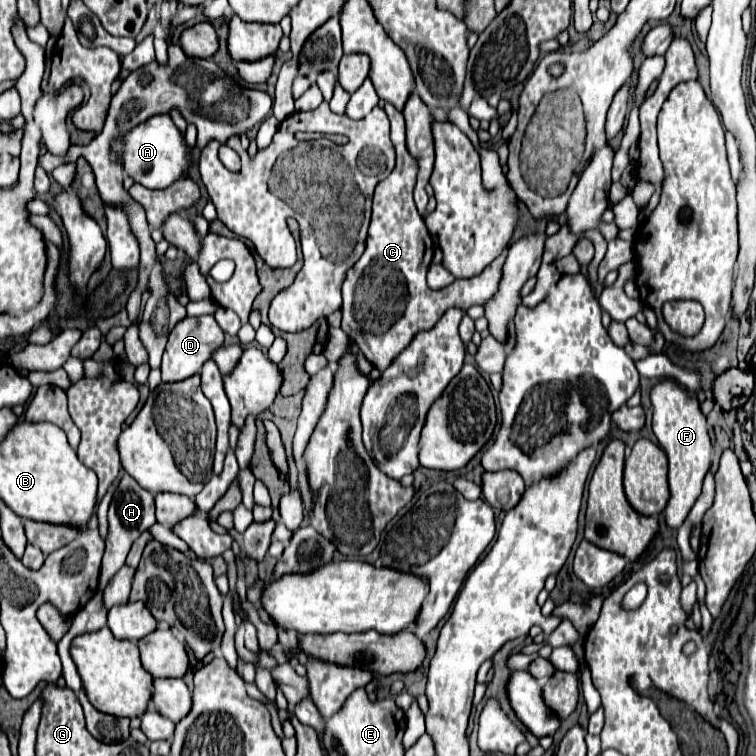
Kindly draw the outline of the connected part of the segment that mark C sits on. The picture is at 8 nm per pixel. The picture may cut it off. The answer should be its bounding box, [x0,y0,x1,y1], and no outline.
[341,103,505,371]

